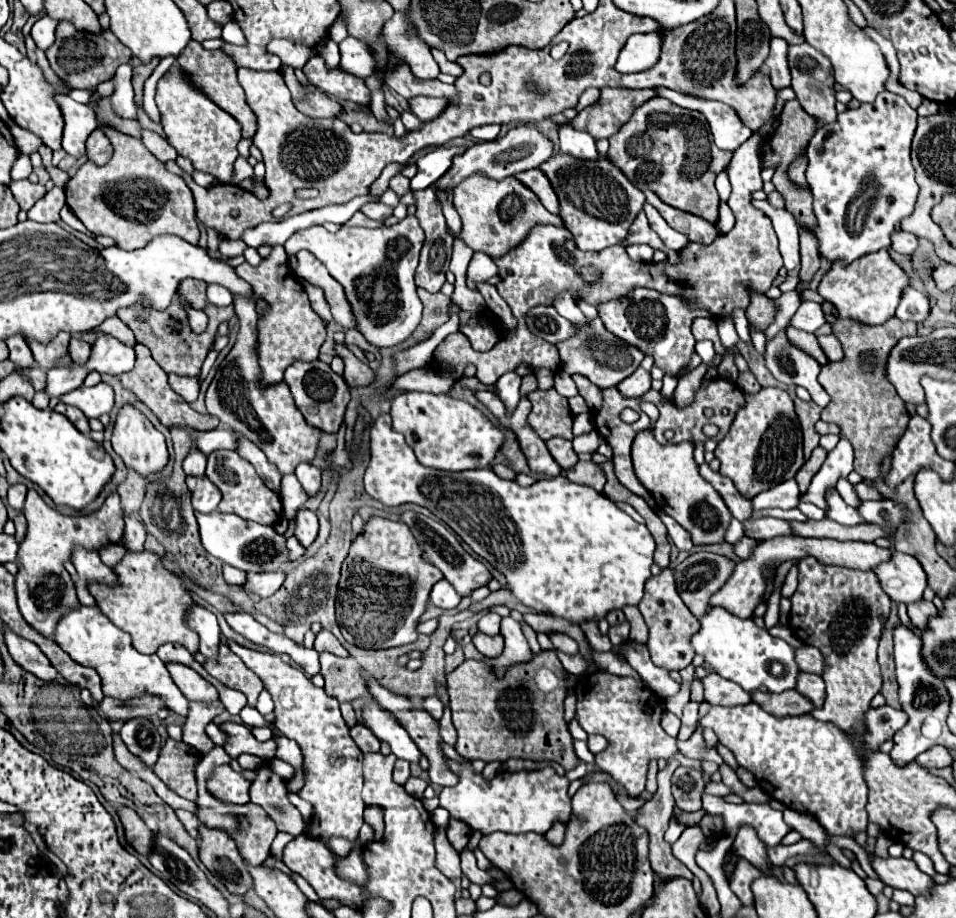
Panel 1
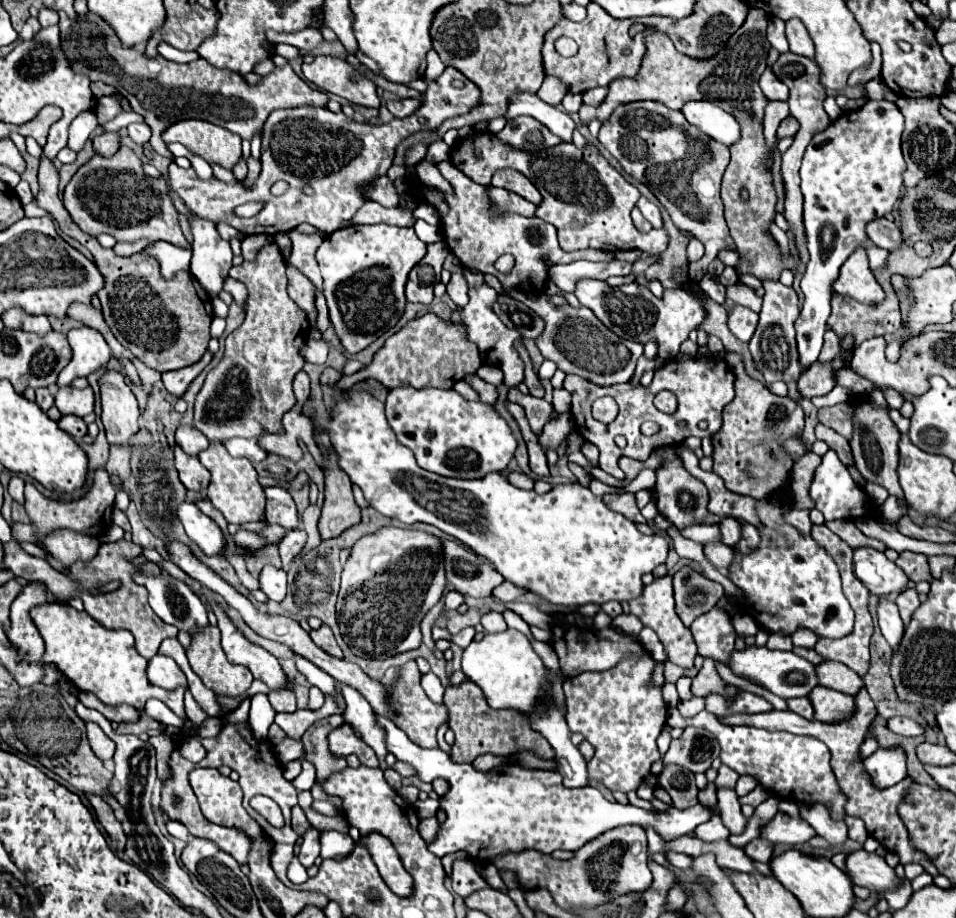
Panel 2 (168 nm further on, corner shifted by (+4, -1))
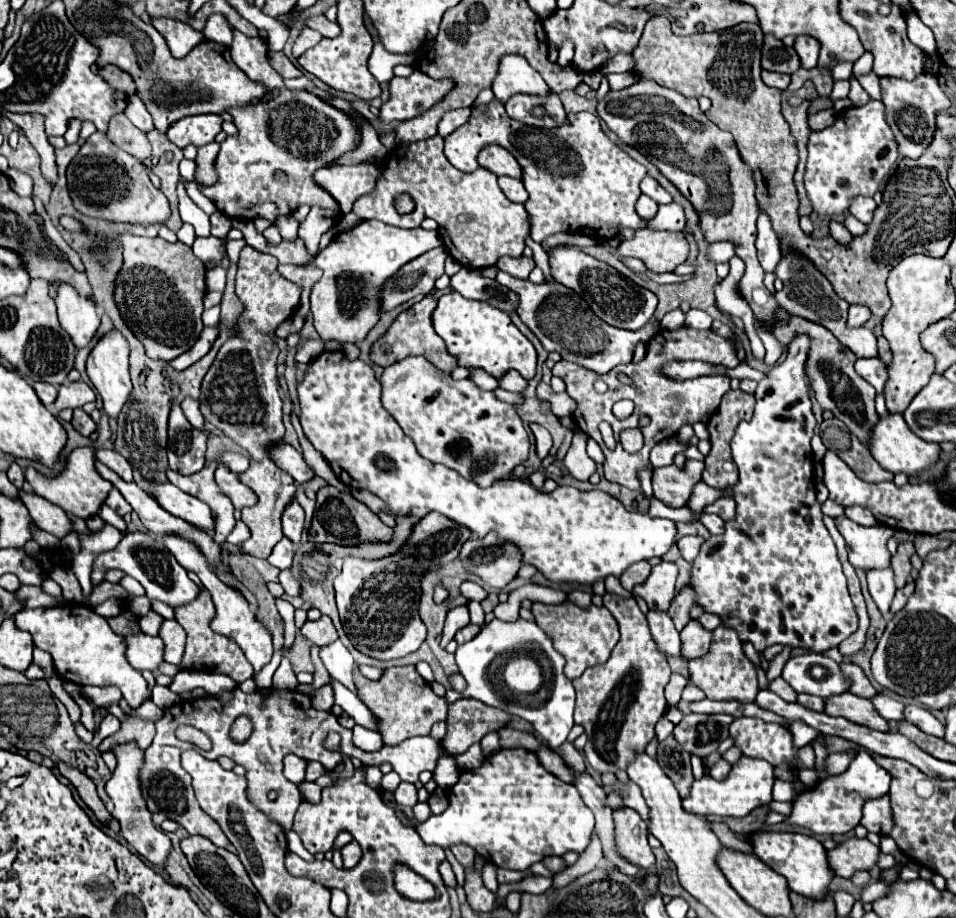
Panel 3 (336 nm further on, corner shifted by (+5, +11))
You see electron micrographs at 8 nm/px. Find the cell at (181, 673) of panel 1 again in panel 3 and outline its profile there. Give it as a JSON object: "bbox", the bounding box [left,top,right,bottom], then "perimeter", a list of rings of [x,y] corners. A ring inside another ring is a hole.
{"bbox":[125,632,163,670],"perimeter":[[[145,632],[127,634],[125,638],[125,656],[135,670],[151,670],[163,662],[163,640],[159,636],[149,636]]]}

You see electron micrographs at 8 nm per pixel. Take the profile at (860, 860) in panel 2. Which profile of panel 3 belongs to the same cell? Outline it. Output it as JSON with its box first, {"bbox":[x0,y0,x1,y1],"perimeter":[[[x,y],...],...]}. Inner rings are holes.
{"bbox":[827,838,879,878],"perimeter":[[[847,838],[827,852],[827,862],[835,876],[851,878],[857,870],[869,870],[875,866],[879,856],[879,846],[871,844],[867,838]]]}

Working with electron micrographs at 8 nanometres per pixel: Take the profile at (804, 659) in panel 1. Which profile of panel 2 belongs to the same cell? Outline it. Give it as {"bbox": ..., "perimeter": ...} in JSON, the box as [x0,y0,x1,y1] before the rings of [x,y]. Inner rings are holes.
{"bbox":[814,660,862,694],"perimeter":[[[822,660],[820,664],[814,666],[818,682],[822,686],[828,686],[832,690],[840,690],[844,694],[856,694],[856,690],[860,690],[862,680],[856,672],[852,672],[848,666],[834,662],[834,660]]]}

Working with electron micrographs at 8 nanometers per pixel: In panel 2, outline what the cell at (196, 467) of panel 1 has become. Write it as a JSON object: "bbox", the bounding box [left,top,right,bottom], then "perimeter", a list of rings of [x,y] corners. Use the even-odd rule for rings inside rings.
{"bbox":[176,426,210,456],"perimeter":[[[180,426],[180,430],[176,430],[176,442],[190,456],[198,456],[210,444],[208,438],[204,438],[204,434],[192,426]]]}

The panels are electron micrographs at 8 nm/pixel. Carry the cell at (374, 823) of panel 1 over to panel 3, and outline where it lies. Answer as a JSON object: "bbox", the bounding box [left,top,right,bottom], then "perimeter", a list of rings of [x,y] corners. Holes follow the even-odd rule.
{"bbox":[395,866,437,900],"perimeter":[[[407,866],[395,868],[395,888],[409,900],[433,900],[437,896],[435,888],[413,870],[407,870]]]}

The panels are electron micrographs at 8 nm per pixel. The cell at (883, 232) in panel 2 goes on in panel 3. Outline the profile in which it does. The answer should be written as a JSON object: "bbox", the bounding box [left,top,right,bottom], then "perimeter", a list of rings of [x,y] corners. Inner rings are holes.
{"bbox":[849,196,875,224],"perimeter":[[[857,196],[851,200],[851,206],[849,206],[849,212],[861,220],[863,224],[869,224],[871,218],[873,218],[873,212],[875,212],[875,200],[869,198],[869,196]]]}

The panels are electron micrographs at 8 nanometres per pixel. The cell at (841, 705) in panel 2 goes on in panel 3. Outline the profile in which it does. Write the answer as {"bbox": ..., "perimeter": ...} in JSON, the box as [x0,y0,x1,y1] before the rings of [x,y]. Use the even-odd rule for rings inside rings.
{"bbox":[825,692,889,732],"perimeter":[[[851,692],[847,694],[839,694],[835,698],[829,698],[825,702],[825,712],[829,716],[841,716],[847,718],[855,724],[867,726],[871,730],[879,730],[879,732],[889,732],[889,724],[885,718],[879,716],[879,712],[875,710],[875,706],[871,704],[871,700],[867,698],[859,698]]]}

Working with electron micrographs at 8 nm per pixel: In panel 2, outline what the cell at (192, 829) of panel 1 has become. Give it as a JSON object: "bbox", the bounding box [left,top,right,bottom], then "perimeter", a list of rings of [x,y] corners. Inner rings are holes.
{"bbox":[166,820,190,840],"perimeter":[[[168,820],[166,828],[168,828],[168,832],[170,832],[172,836],[176,836],[176,838],[180,838],[180,840],[188,840],[188,836],[190,836],[190,832],[186,830],[186,826],[184,826],[182,822],[178,822],[178,820]]]}

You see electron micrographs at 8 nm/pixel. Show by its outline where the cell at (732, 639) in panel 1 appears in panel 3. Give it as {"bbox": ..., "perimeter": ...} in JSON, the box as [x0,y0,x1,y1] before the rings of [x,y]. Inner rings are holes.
{"bbox":[781,654,851,700],"perimeter":[[[821,654],[793,656],[785,664],[781,676],[797,694],[813,694],[823,700],[849,692],[851,686],[839,664],[831,658],[821,658]]]}

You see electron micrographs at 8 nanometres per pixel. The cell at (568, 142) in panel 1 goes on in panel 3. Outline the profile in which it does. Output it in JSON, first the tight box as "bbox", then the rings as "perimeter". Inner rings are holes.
{"bbox":[493,54,549,102],"perimeter":[[[505,54],[499,60],[499,72],[493,80],[495,98],[507,102],[513,94],[547,94],[549,86],[519,54]]]}

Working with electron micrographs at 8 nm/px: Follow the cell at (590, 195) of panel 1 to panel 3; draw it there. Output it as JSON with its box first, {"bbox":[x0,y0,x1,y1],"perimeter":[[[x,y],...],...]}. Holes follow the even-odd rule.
{"bbox":[445,98,685,242],"perimeter":[[[493,98],[489,104],[471,106],[469,122],[445,138],[445,156],[455,168],[459,168],[463,172],[471,172],[477,168],[479,150],[487,144],[503,146],[521,164],[521,170],[523,170],[521,180],[525,184],[525,190],[529,192],[525,210],[527,210],[527,214],[531,214],[529,224],[531,224],[531,238],[535,242],[543,242],[547,236],[557,234],[557,232],[579,232],[579,234],[587,234],[595,240],[609,240],[621,228],[637,230],[643,224],[649,224],[651,228],[657,228],[657,230],[671,230],[671,232],[685,228],[685,212],[683,212],[683,206],[677,202],[660,205],[655,220],[651,220],[651,222],[643,222],[637,216],[635,202],[641,194],[639,182],[645,174],[645,168],[605,136],[605,132],[601,130],[599,118],[591,112],[567,114],[567,120],[555,128],[533,128],[533,126],[527,126],[523,122],[509,118],[503,102]]]}

